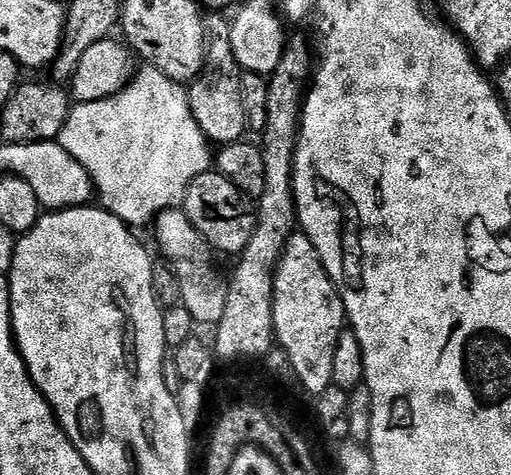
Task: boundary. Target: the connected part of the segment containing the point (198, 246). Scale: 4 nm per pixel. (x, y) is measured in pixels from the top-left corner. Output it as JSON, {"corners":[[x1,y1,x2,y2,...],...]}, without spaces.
{"corners":[[167,208,154,221,156,240,160,248,169,256,167,259,175,265,174,271,180,281,180,298,182,305,193,316,195,323,215,326,222,318,222,310,226,310,226,294,228,289,225,281,220,281,216,268,212,265,213,249,200,231,190,222,190,218,180,208]]}

